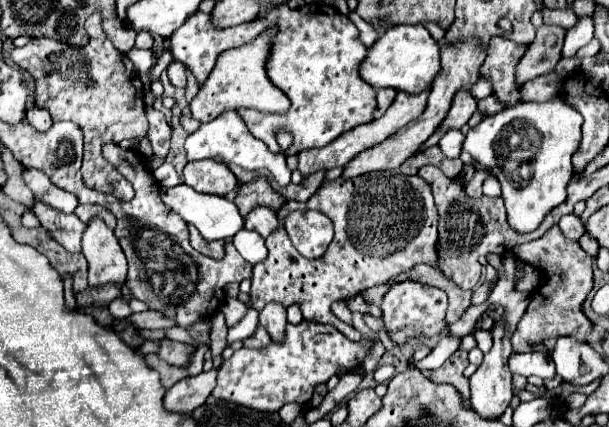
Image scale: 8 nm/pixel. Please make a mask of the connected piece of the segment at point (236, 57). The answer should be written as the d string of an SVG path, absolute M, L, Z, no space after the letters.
M265 32L251 44L245 44L241 48L225 50L217 58L217 66L213 68L211 76L201 86L199 94L193 98L191 108L193 116L199 122L211 122L225 110L239 110L239 108L257 108L267 112L287 112L289 100L287 96L271 84L271 80L265 74L265 62L269 56L269 40L273 38L271 32Z

